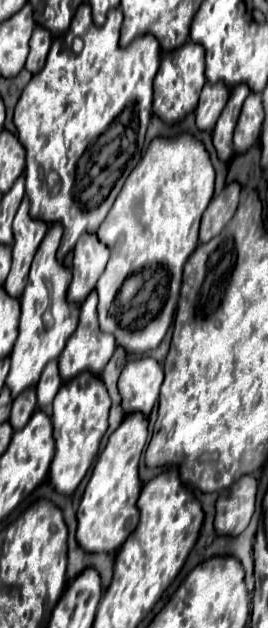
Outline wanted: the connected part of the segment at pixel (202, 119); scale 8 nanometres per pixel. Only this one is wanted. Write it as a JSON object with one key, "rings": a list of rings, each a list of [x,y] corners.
{"rings":[[[207,82],[205,84],[201,98],[199,98],[199,106],[195,110],[199,130],[211,132],[215,128],[215,120],[223,112],[223,108],[229,100],[229,94],[231,94],[231,90],[223,82],[217,82],[217,84]]]}

